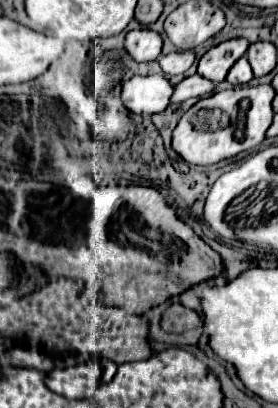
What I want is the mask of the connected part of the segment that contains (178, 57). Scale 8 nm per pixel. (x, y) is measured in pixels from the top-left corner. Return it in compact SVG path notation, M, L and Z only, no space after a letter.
M191 50L187 52L173 52L167 56L159 56L159 64L163 74L171 76L171 74L183 74L195 60L195 54Z

